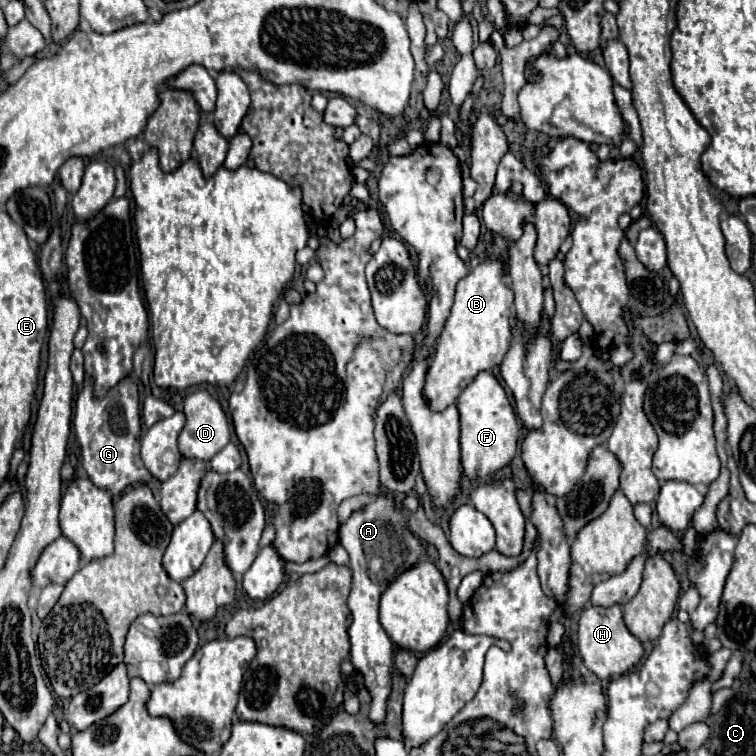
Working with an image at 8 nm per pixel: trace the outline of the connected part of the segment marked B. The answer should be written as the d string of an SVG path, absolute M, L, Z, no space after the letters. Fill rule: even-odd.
M487 256L481 264L457 282L455 302L445 328L439 336L433 364L427 374L425 396L433 410L443 410L453 404L463 388L473 382L481 370L497 368L511 346L511 316L513 290L503 282L505 262L501 256Z

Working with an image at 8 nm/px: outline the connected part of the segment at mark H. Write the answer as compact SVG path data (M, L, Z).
M587 606L581 616L579 616L579 640L577 640L577 650L579 656L583 658L585 666L601 680L609 680L613 676L627 674L637 666L637 662L643 658L645 648L643 644L627 630L621 608L609 606L609 608L597 608L597 606Z

